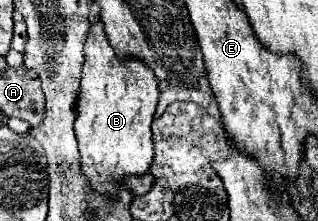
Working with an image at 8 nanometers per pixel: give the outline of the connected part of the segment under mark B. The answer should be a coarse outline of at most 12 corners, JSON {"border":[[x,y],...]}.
{"border":[[101,19],[83,47],[81,169],[115,195],[149,171],[159,83],[117,57]]}

